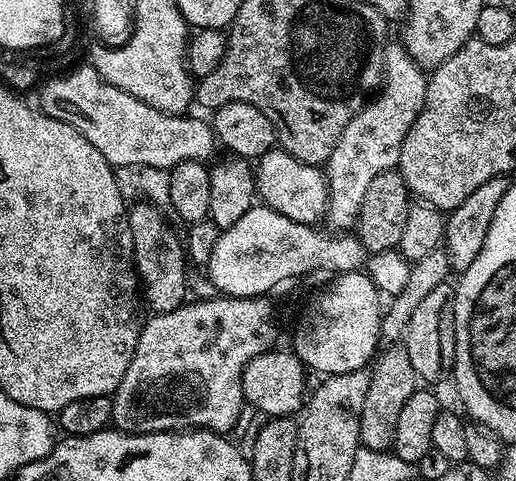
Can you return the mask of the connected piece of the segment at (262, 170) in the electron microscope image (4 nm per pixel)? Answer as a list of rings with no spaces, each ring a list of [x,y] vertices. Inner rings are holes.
[[[277,146],[255,161],[254,175],[256,194],[263,207],[272,208],[278,214],[286,214],[286,218],[294,222],[309,226],[315,225],[319,216],[321,219],[325,215],[328,206],[328,181],[317,165],[298,162],[298,158],[286,154],[286,150]]]

